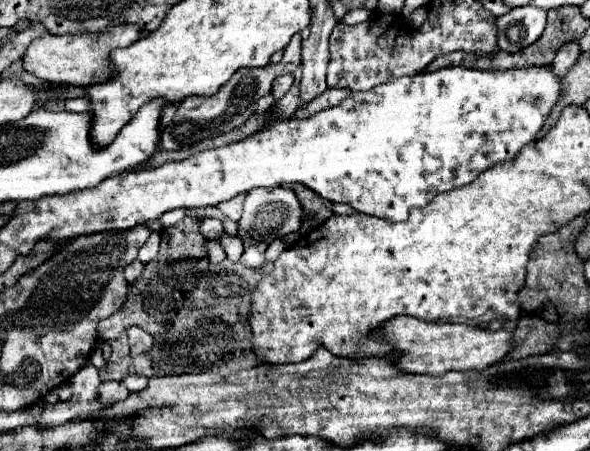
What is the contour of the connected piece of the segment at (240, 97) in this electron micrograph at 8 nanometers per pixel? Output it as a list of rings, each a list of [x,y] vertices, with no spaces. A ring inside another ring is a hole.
[[[296,33],[284,49],[284,59],[278,65],[270,63],[270,67],[262,67],[262,69],[254,67],[254,69],[236,71],[232,75],[232,79],[226,85],[222,85],[222,91],[218,91],[216,95],[184,99],[178,105],[174,119],[170,121],[170,125],[162,133],[162,149],[172,151],[172,149],[190,147],[190,145],[194,145],[194,143],[198,143],[202,139],[216,137],[216,135],[228,133],[228,131],[244,125],[250,119],[250,115],[256,111],[258,99],[270,91],[272,81],[276,79],[276,75],[296,71],[300,63],[302,63],[302,57],[300,57],[300,33]]]

